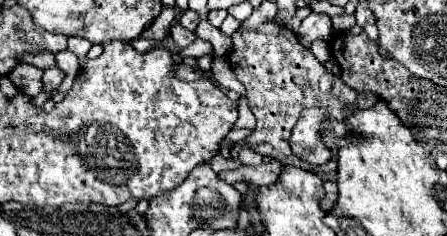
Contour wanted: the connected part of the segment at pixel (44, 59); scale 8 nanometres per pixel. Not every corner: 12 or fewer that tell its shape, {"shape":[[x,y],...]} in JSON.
{"shape":[[24,54],[21,63],[41,67],[57,66],[54,54]]}

